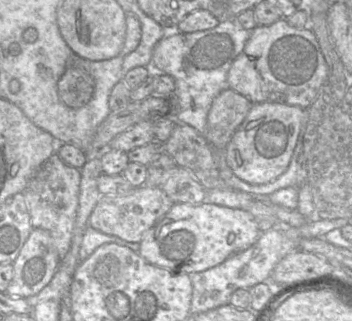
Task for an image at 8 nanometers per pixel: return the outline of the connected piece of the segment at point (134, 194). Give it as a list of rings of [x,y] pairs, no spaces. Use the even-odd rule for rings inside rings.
[[[143,185],[128,194],[102,195],[90,214],[88,225],[100,232],[125,241],[140,243],[146,232],[174,205],[165,192],[156,186]]]

